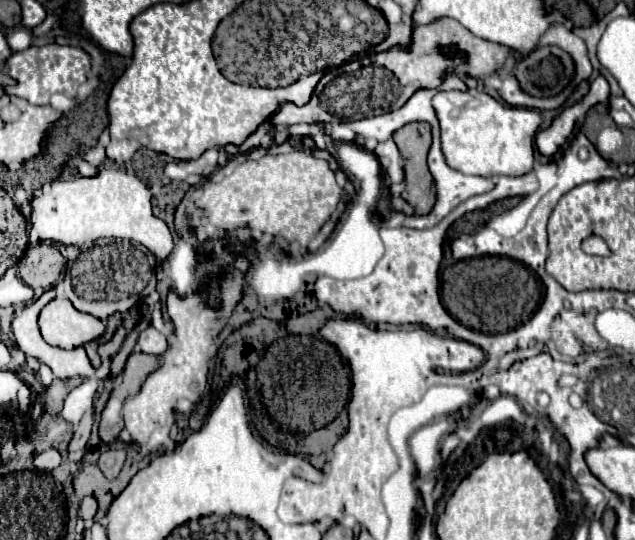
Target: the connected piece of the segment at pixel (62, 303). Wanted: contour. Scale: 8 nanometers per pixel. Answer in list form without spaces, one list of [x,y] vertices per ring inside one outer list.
[[[56,297],[44,307],[38,323],[44,341],[62,349],[74,349],[100,339],[106,331],[100,319],[76,313],[72,303],[64,297]]]

